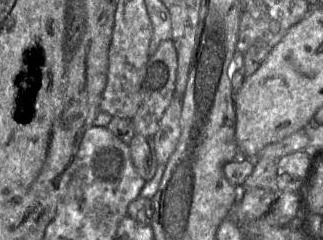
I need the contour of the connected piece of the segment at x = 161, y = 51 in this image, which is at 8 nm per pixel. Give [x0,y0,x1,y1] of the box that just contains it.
[131,39,177,138]

